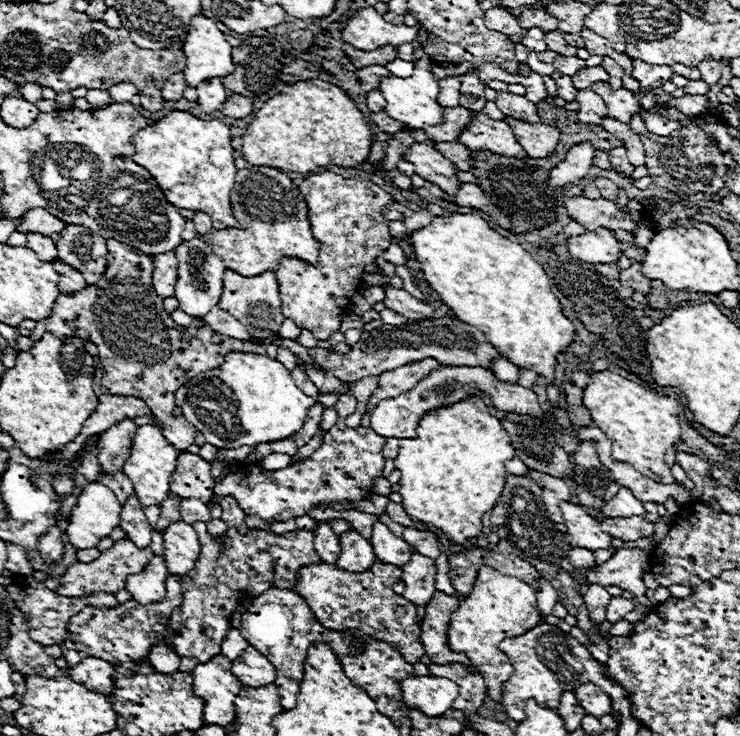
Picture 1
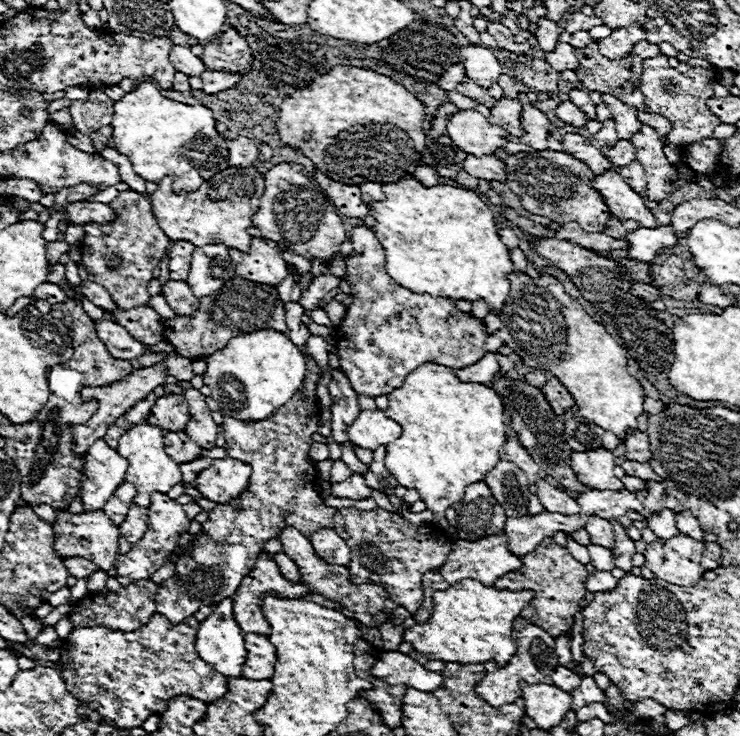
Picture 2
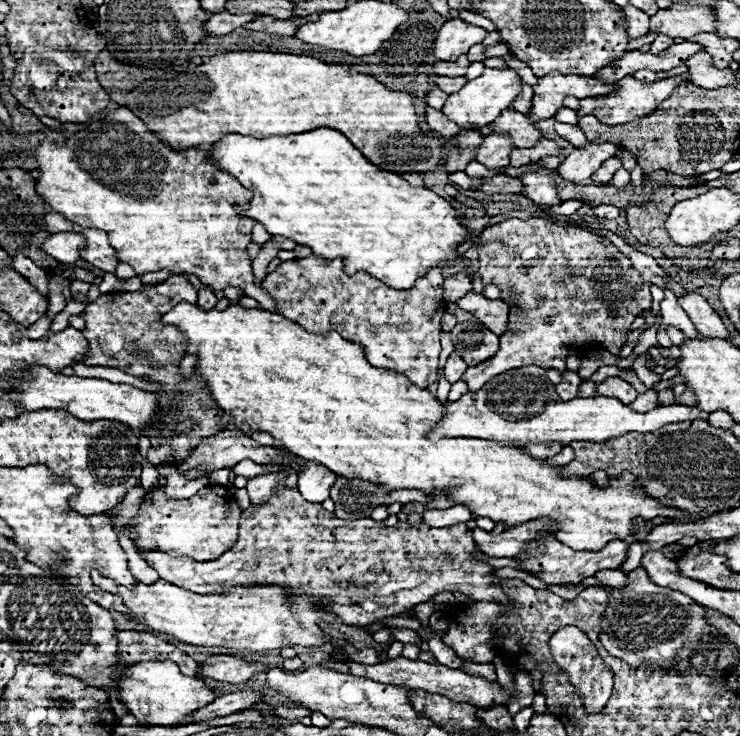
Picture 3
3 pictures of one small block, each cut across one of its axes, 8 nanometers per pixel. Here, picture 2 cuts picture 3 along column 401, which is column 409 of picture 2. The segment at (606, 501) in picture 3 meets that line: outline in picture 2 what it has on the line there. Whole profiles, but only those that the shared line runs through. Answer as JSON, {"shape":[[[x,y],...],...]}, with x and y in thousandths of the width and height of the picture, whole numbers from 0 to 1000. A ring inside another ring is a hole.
{"shape":[[[584,492],[562,500],[557,508],[549,511],[541,527],[524,535],[524,554],[519,557],[519,563],[530,565],[530,571],[535,571],[546,582],[543,592],[524,603],[524,639],[535,647],[541,660],[559,663],[568,671],[568,679],[589,701],[586,709],[592,715],[605,715],[600,693],[627,679],[627,663],[632,658],[649,655],[657,647],[657,641],[676,628],[676,609],[684,601],[684,573],[678,560],[678,543],[665,527],[654,522],[622,519],[611,500],[592,497]]]}

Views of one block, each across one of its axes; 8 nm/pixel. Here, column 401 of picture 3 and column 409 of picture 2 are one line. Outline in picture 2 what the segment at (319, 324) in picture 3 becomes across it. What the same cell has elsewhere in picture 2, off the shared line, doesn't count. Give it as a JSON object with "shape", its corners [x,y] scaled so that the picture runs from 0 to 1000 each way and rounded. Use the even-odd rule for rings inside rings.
{"shape":[[[476,310],[473,326],[478,342],[468,353],[468,380],[478,408],[468,416],[468,429],[457,443],[454,476],[459,484],[459,500],[468,505],[484,535],[503,541],[527,535],[545,522],[557,503],[581,489],[616,503],[641,495],[657,481],[654,435],[643,435],[638,427],[622,424],[608,405],[559,399],[535,386],[522,370],[519,337],[500,310]]]}

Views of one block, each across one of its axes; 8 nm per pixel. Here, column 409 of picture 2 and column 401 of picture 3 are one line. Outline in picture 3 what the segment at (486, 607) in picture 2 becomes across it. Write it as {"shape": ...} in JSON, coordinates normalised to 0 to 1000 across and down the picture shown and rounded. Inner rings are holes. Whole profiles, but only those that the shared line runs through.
{"shape":[[[535,853],[532,870],[543,872],[543,875],[570,875],[570,867],[559,856],[551,856],[551,853]]]}

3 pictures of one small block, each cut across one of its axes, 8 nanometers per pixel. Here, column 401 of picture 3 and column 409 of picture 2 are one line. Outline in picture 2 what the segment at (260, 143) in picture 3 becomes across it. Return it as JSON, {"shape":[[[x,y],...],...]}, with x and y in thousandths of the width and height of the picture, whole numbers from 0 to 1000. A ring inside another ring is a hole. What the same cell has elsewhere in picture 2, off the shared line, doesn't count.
{"shape":[[[546,242],[530,250],[516,250],[516,261],[522,266],[519,272],[497,277],[503,283],[500,293],[508,299],[503,313],[522,342],[519,348],[524,372],[538,386],[554,391],[562,399],[603,402],[635,410],[654,405],[662,418],[678,421],[678,413],[689,397],[684,372],[689,372],[695,361],[686,337],[670,318],[668,288],[662,285],[659,277],[654,277],[638,258],[600,253],[600,250],[576,255],[562,242]]]}

